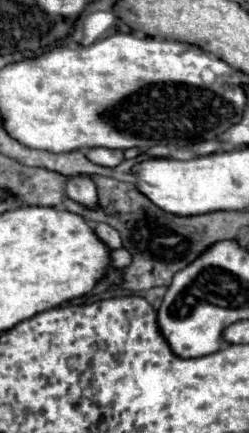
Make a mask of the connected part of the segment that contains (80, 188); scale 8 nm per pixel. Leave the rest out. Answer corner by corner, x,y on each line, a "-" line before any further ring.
77,174
77,176
71,176
65,184
65,194
83,204
83,206
89,206
89,208
95,208
95,202
97,202
97,188
95,188
95,182
91,180
91,176
85,176
85,174

